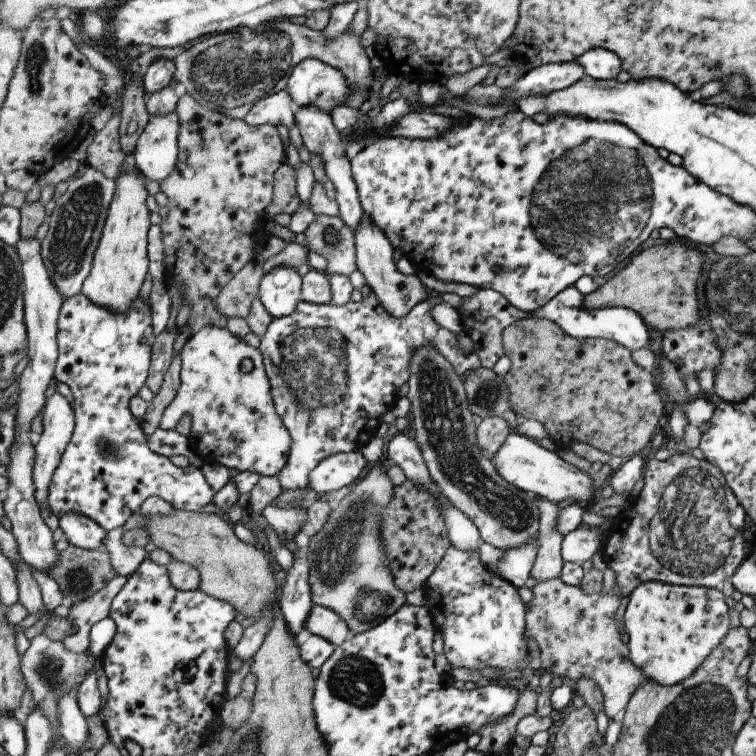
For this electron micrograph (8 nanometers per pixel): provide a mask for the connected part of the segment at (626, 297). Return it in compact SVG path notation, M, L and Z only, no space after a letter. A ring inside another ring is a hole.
M677 238L665 244L657 244L637 252L619 272L602 286L584 296L585 309L625 307L636 312L649 329L661 331L687 329L697 324L698 310L695 284L702 271L701 252L690 248L687 242Z

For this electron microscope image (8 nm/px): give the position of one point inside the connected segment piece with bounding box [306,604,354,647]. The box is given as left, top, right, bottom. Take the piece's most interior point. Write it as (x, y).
(324, 622)

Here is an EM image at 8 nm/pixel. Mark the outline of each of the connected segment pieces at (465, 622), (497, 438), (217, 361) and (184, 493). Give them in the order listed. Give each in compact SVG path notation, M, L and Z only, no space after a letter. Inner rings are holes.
M453 546L449 547L424 590L427 596L425 606L436 620L436 630L441 632L444 640L443 652L454 669L465 667L481 670L485 666L492 666L523 671L529 667L529 642L526 637L527 603L521 600L514 584L484 565L479 550L467 552Z
M492 416L482 419L478 425L478 445L491 460L494 460L496 452L512 432L513 429L509 428L506 418Z
M207 325L190 336L183 346L181 356L182 383L175 400L164 412L164 423L171 425L177 413L187 410L192 417L189 438L198 444L200 453L208 462L221 463L229 469L236 468L239 471L255 471L261 476L278 475L283 471L292 451L293 437L283 417L277 412L270 378L260 349L249 346L226 327ZM245 358L253 362L253 368L248 373L241 370Z
M83 293L64 300L58 323L60 355L56 378L71 388L77 421L74 435L50 486L50 506L58 518L67 511L81 513L109 532L121 528L133 512L141 510L145 500L152 496L161 497L175 509L184 511L207 512L215 506L214 499L218 492L207 484L203 470L191 464L180 468L168 456L155 452L150 447L142 420L132 413L132 400L147 382L152 349L157 340L151 318L151 304L141 297L134 300L126 313L97 304Z

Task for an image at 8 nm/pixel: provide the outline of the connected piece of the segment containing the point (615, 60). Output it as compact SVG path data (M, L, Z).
M605 49L588 50L577 61L585 68L586 76L595 80L615 79L617 73L622 70L619 57Z

